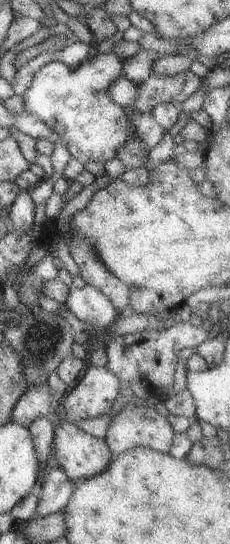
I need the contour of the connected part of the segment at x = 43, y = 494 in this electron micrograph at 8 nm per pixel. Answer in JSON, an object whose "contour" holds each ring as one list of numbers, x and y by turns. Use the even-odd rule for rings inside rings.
{"contour":[[53,468,44,476,38,502,34,509,35,518,62,511,72,492,73,480,70,480,61,468]]}

